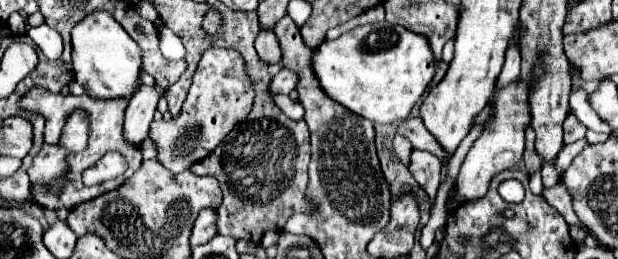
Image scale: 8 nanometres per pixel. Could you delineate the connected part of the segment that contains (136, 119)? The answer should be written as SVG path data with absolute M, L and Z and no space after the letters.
M141 85L139 91L131 97L127 109L125 109L125 127L123 127L123 139L135 149L141 149L145 139L149 137L149 125L153 121L153 113L157 109L159 97L165 93L159 85Z

